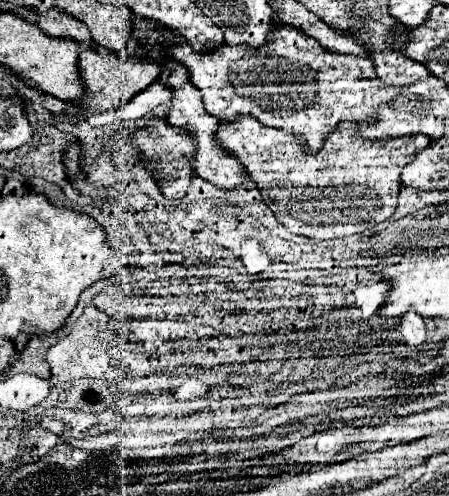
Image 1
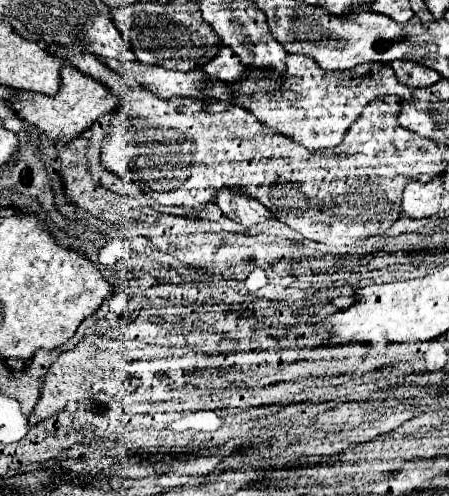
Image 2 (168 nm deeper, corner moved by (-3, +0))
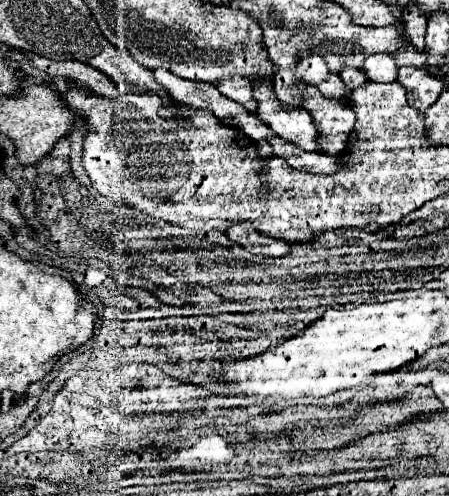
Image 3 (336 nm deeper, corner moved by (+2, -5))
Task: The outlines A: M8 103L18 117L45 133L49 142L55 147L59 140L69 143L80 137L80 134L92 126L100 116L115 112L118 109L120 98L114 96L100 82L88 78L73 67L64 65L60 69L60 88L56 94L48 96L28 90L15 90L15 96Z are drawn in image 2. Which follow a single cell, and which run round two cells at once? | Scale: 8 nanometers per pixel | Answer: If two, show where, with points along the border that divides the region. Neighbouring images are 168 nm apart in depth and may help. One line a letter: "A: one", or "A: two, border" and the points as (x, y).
A: one

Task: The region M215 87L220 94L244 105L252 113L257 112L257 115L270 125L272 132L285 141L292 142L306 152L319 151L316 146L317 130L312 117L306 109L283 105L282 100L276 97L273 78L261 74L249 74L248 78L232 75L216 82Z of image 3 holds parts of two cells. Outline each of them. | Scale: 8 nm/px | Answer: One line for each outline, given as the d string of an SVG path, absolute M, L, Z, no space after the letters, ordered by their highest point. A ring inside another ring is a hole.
M249 74L247 80L251 84L253 100L257 103L257 115L270 125L272 132L306 152L319 151L316 146L317 130L306 109L283 105L282 100L276 97L273 78L267 75Z
M240 75L224 77L215 83L215 87L220 91L220 94L244 105L252 113L256 112L257 103L253 100L251 84L247 78Z

